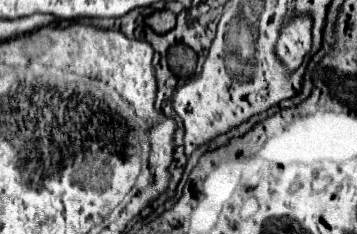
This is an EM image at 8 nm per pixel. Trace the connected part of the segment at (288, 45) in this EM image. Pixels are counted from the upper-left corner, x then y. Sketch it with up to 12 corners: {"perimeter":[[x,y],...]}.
{"perimeter":[[312,18],[284,26],[276,54],[296,70],[312,46]]}

